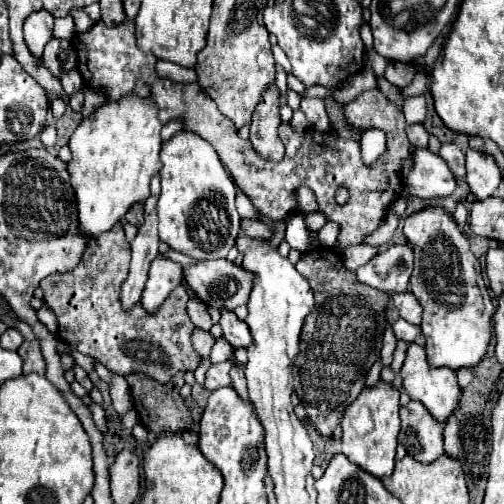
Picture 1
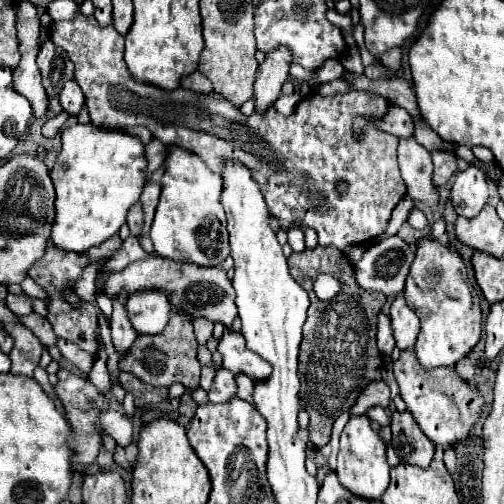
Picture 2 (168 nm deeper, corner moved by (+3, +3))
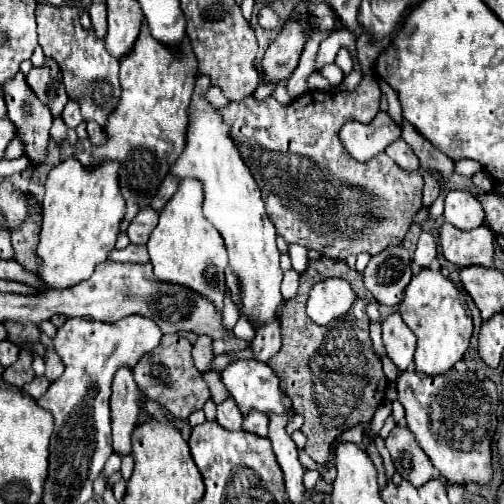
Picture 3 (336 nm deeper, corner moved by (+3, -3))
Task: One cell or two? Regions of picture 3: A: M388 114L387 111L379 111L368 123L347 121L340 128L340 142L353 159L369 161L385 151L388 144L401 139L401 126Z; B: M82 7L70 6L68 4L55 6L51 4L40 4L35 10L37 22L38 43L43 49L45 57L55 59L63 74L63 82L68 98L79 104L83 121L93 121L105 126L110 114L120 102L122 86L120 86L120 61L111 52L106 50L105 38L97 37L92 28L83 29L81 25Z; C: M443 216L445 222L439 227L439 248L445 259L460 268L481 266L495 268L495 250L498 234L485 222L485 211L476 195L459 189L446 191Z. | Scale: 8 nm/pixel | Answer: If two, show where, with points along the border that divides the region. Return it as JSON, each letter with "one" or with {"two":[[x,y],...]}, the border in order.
{"A":"one","B":"one","C":{"two":[[445,222],[447,221],[462,229],[471,229],[485,222]]}}

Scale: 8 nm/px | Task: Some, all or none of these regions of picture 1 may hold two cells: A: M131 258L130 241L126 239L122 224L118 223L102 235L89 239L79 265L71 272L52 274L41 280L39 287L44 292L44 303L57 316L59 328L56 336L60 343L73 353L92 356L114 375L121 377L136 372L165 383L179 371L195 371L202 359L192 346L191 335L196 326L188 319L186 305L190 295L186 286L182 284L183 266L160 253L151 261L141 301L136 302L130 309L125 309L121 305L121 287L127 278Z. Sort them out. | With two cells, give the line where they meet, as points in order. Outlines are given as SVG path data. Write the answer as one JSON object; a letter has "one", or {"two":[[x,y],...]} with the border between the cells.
{"A":{"two":[[181,283],[153,312],[148,311],[140,301]]}}

